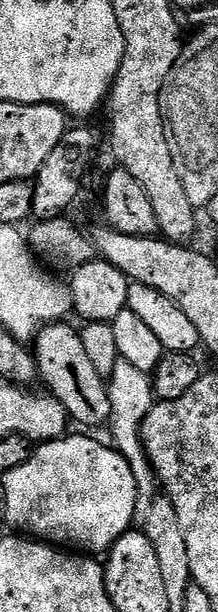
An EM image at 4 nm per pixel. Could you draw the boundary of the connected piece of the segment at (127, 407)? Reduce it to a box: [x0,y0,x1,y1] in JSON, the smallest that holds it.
[107,359,157,528]

